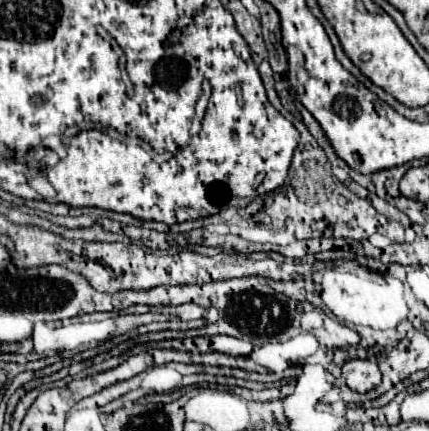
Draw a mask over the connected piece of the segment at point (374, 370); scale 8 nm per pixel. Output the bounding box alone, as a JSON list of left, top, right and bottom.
[343,359,381,393]

